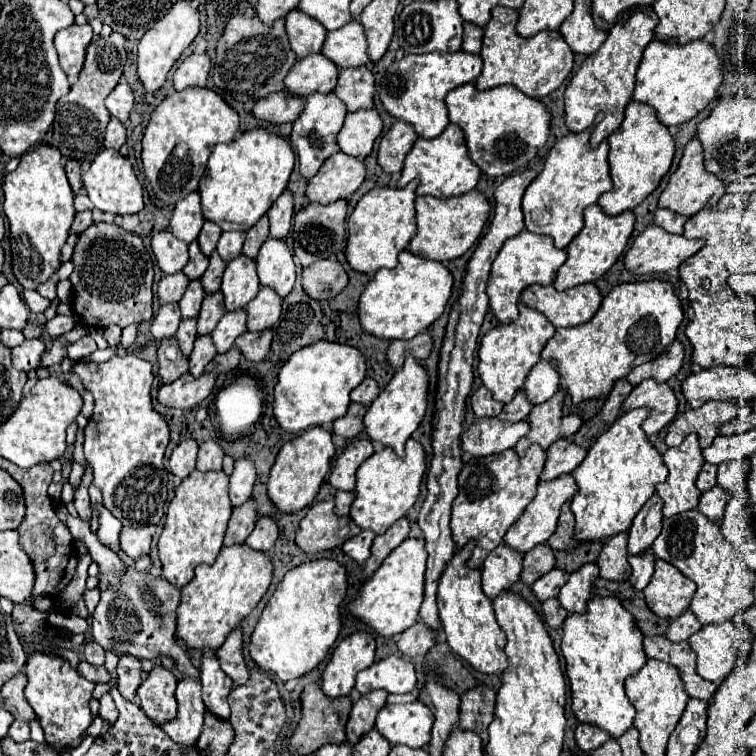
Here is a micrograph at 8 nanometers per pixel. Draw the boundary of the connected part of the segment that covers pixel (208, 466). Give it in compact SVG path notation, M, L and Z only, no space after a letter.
M207 440L199 446L199 456L197 456L197 470L199 472L221 470L221 462L223 462L223 450L217 442Z

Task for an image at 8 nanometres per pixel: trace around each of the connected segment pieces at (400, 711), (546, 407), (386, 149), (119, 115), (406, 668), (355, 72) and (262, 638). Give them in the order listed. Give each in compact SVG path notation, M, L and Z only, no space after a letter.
M415 700L411 704L385 704L375 720L375 728L391 744L405 744L409 748L423 748L429 744L433 726L431 710Z
M561 390L555 392L553 398L549 398L547 402L533 406L533 410L529 412L527 420L529 420L529 432L517 442L515 452L521 456L531 444L539 444L543 450L547 450L555 440L561 439L561 425L564 417L561 414L561 398L565 398L561 394Z
M395 122L391 130L381 138L377 162L383 168L383 172L393 174L403 168L403 160L407 152L413 148L417 140L415 130L407 122Z
M121 80L113 88L113 92L105 98L105 106L107 106L109 114L115 116L119 122L125 124L129 120L129 112L133 108L133 92L125 80Z
M399 656L377 660L369 668L361 670L355 678L355 688L359 694L367 694L377 688L387 690L389 694L407 694L415 690L415 684L415 666L411 660Z
M355 66L339 70L339 80L333 90L337 98L347 106L347 112L373 108L375 78L367 66Z
M311 560L289 570L269 598L249 644L249 656L271 678L281 682L311 672L329 652L341 630L339 604L347 592L345 568L335 560Z

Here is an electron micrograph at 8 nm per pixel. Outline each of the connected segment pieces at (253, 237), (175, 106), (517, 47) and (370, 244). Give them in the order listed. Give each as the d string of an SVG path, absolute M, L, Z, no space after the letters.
M265 216L265 218L259 218L257 226L253 226L253 230L247 232L247 238L245 238L245 244L243 244L243 254L247 258L255 260L257 252L259 252L259 248L265 242L267 236L269 236L269 220Z
M193 88L173 92L151 114L143 134L141 162L143 172L153 188L153 194L167 206L177 204L187 194L195 192L205 172L207 158L215 144L233 142L239 132L239 116L229 104L209 88Z
M493 8L491 10L491 20L485 28L483 36L483 48L481 48L481 58L483 58L483 72L475 80L477 90L489 90L495 86L511 84L523 94L529 94L531 98L543 98L549 92L557 90L567 74L573 68L573 52L571 48L563 42L559 32L539 32L533 38L521 38L515 32L519 14L513 8Z
M409 182L405 188L373 188L357 202L347 222L349 236L347 236L347 248L345 248L345 258L355 272L373 276L377 270L393 268L397 264L399 252L407 248L409 238L413 238L415 234L415 188L417 188L417 182Z

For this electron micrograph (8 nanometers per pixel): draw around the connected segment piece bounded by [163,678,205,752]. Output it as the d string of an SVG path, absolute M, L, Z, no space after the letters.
M185 678L185 682L179 682L177 702L179 702L177 718L173 722L167 722L163 726L163 732L173 742L177 742L185 752L189 752L189 748L197 746L199 734L203 730L203 716L205 716L199 680L193 682L193 678Z

